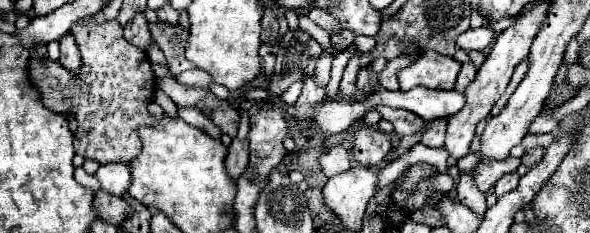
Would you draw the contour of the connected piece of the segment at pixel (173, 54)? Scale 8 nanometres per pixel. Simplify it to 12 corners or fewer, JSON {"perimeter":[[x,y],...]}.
{"perimeter":[[150,24],[152,40],[164,52],[174,76],[194,68],[184,58],[188,30]]}

